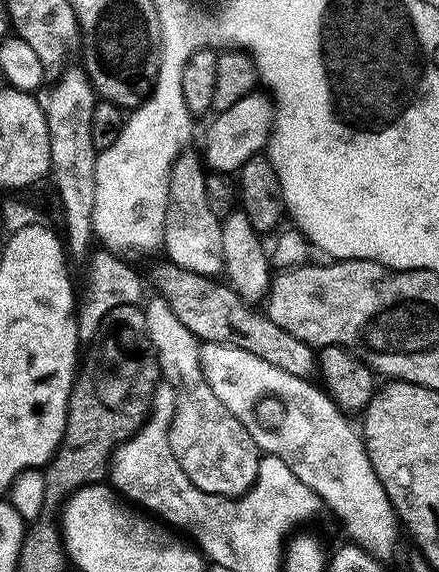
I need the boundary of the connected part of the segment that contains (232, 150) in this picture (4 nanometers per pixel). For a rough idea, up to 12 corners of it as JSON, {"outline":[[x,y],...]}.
{"outline":[[254,93],[220,112],[203,159],[233,177],[268,148],[273,100]]}

